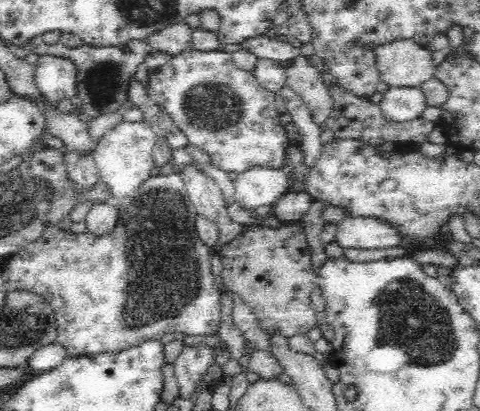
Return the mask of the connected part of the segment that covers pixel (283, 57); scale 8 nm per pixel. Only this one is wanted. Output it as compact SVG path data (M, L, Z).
M265 35L244 42L242 48L246 51L251 51L259 59L278 62L286 69L293 65L299 57L303 57L300 48L295 48L289 43L277 41L274 38L270 39Z

